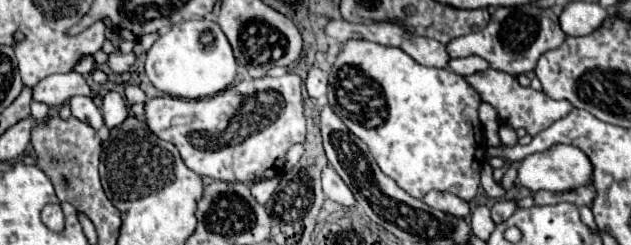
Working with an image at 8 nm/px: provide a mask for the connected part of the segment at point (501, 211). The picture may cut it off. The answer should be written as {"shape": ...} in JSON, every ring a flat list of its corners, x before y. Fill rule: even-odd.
{"shape":[[497,202,493,208,491,208,491,218,495,224,501,224,503,220,507,220,513,212,515,212,515,202]]}

